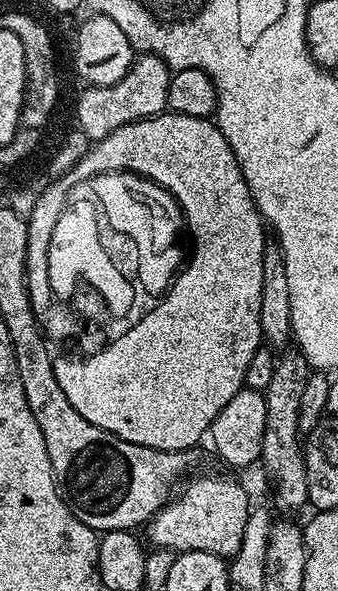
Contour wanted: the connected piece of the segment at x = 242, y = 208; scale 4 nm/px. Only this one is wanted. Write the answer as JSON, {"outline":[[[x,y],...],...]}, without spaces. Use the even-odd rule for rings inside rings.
{"outline":[[[164,111],[155,117],[146,117],[140,121],[133,123],[125,123],[123,127],[117,127],[117,131],[113,131],[109,135],[105,135],[105,139],[94,142],[91,150],[85,155],[81,155],[81,159],[70,169],[63,177],[54,178],[41,192],[38,194],[36,203],[33,204],[33,213],[26,217],[27,222],[27,250],[25,251],[25,283],[29,291],[29,299],[31,305],[37,307],[45,307],[47,304],[47,270],[46,270],[46,254],[48,251],[49,241],[52,240],[52,225],[55,225],[55,217],[58,217],[60,206],[63,203],[66,188],[71,187],[73,183],[79,183],[81,179],[89,179],[96,177],[101,173],[138,173],[140,177],[146,177],[148,181],[154,181],[163,189],[168,189],[175,201],[183,210],[183,219],[185,222],[186,232],[191,233],[191,241],[195,245],[203,245],[206,241],[211,241],[214,237],[227,237],[220,245],[211,245],[207,249],[207,253],[211,257],[223,257],[223,261],[219,261],[215,265],[215,269],[194,269],[193,266],[186,264],[179,273],[176,274],[175,280],[171,282],[167,288],[168,294],[165,299],[161,299],[158,309],[151,316],[146,317],[142,324],[136,329],[130,329],[127,337],[116,341],[116,344],[107,349],[106,353],[97,355],[89,355],[88,357],[61,357],[54,358],[55,374],[57,375],[57,383],[61,383],[61,391],[65,391],[65,399],[69,399],[69,403],[73,403],[73,408],[77,411],[77,415],[85,415],[85,419],[89,419],[89,423],[93,423],[97,427],[101,427],[105,431],[109,431],[113,435],[117,435],[121,439],[125,439],[129,443],[137,443],[141,447],[153,447],[161,451],[169,451],[177,453],[180,451],[191,451],[191,448],[198,443],[199,440],[208,436],[213,419],[217,419],[217,415],[221,411],[221,407],[225,407],[225,403],[229,403],[229,399],[233,399],[233,395],[237,395],[239,389],[244,388],[243,380],[245,379],[245,371],[249,371],[249,359],[253,359],[253,355],[261,347],[264,340],[262,333],[261,319],[261,285],[262,285],[262,259],[263,249],[266,247],[268,238],[263,237],[263,229],[265,230],[265,222],[263,216],[259,213],[258,207],[255,206],[253,195],[249,191],[249,187],[245,183],[245,175],[241,171],[241,167],[237,163],[237,159],[233,155],[233,147],[229,147],[229,143],[225,139],[225,135],[220,131],[219,126],[214,120],[206,117],[194,117],[193,115],[181,115],[180,113],[172,113]]]}

